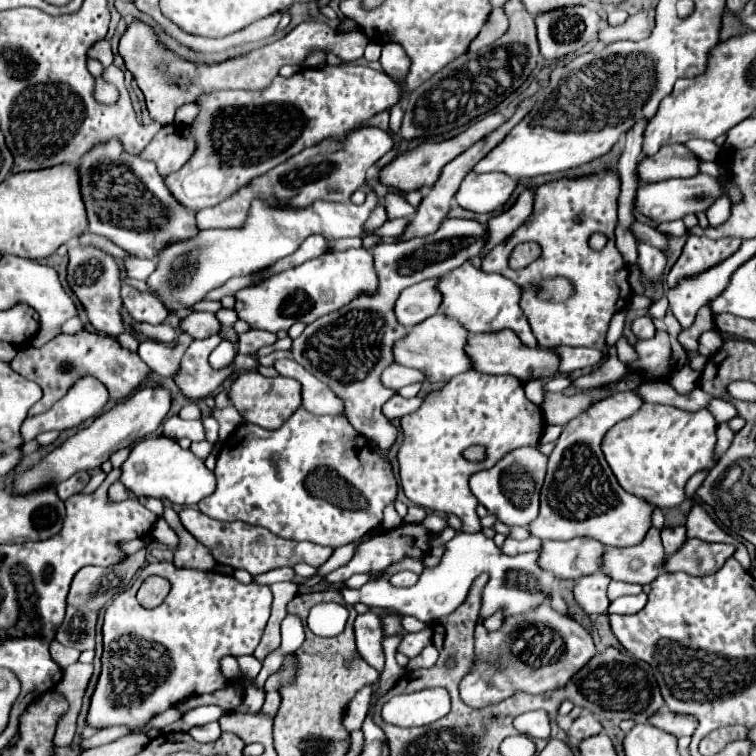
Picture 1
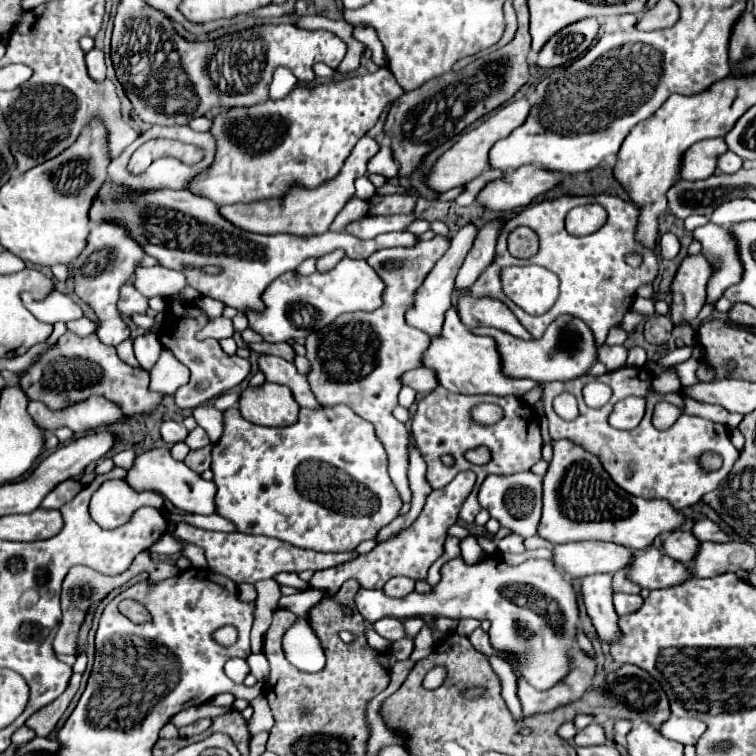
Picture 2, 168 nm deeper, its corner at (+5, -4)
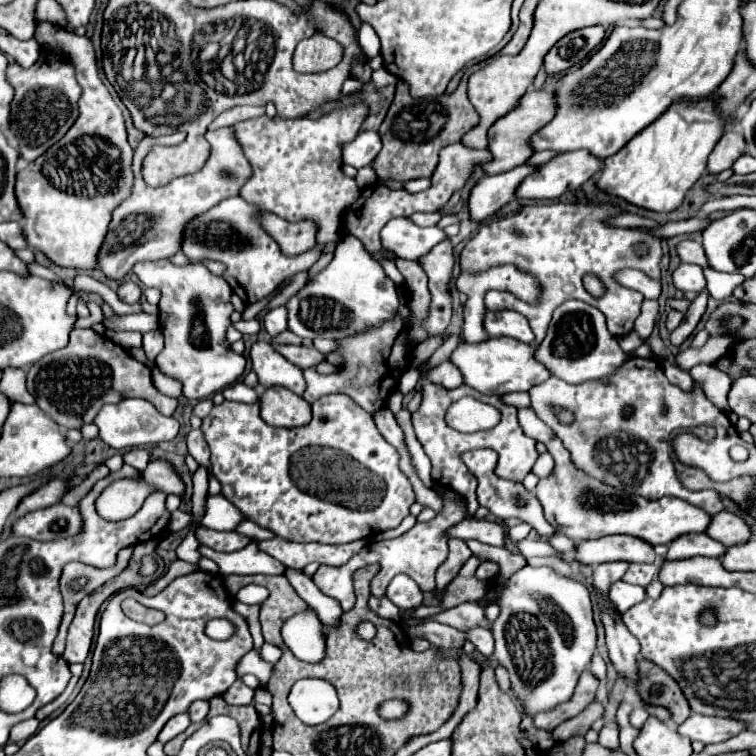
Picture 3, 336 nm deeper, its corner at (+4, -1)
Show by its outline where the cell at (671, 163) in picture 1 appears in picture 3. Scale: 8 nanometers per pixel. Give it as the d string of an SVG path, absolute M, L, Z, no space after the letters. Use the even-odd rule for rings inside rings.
M727 130L721 140L717 142L717 146L713 148L709 160L707 160L707 172L709 174L719 174L727 168L733 166L735 158L739 158L745 152L745 142L743 136L739 132Z

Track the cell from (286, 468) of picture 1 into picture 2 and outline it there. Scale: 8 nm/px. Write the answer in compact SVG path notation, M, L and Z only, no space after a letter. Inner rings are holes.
M334 405L334 407L318 407L318 409L300 409L298 421L288 427L260 427L250 421L246 421L238 407L230 407L224 411L224 433L220 441L212 447L212 473L214 473L214 483L218 487L216 493L216 505L218 505L218 515L232 521L240 533L252 533L252 535L266 535L266 537L276 537L284 543L290 543L294 547L302 549L312 549L320 553L344 553L352 551L358 547L360 541L372 539L378 535L382 527L392 523L398 517L398 511L402 507L402 499L394 487L394 483L388 477L388 459L384 453L382 443L374 435L374 427L358 417L350 407L346 405Z

